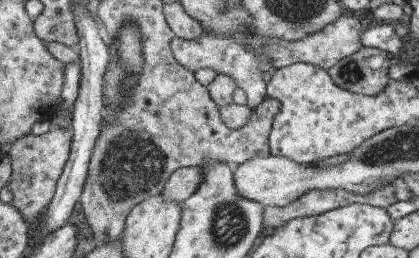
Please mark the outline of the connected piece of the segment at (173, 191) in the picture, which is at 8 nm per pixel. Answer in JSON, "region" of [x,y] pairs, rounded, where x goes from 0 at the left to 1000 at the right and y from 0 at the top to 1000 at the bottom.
{"region":[[[480,643],[420,655],[382,740],[391,779],[434,783],[453,760],[480,702]]]}

